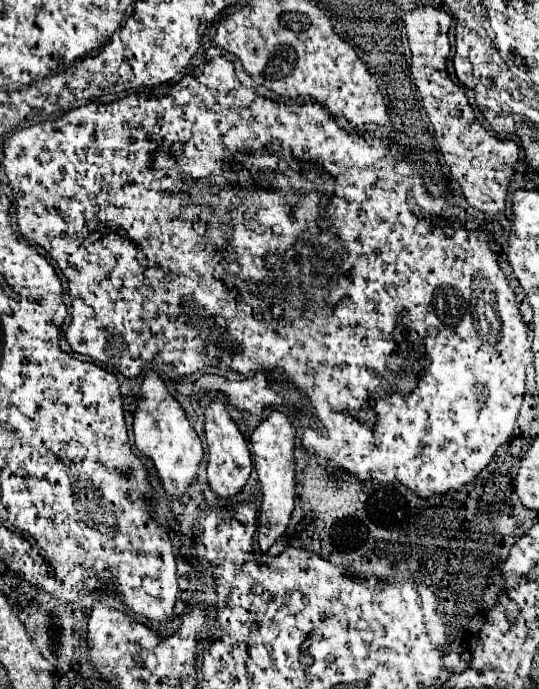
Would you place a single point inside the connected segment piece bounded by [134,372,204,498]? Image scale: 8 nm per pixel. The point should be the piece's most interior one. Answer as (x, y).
(162, 433)

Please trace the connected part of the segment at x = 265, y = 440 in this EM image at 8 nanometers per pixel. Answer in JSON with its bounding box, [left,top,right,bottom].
[250,412,294,552]

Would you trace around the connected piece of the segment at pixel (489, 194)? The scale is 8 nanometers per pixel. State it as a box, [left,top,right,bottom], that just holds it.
[404,6,518,214]

